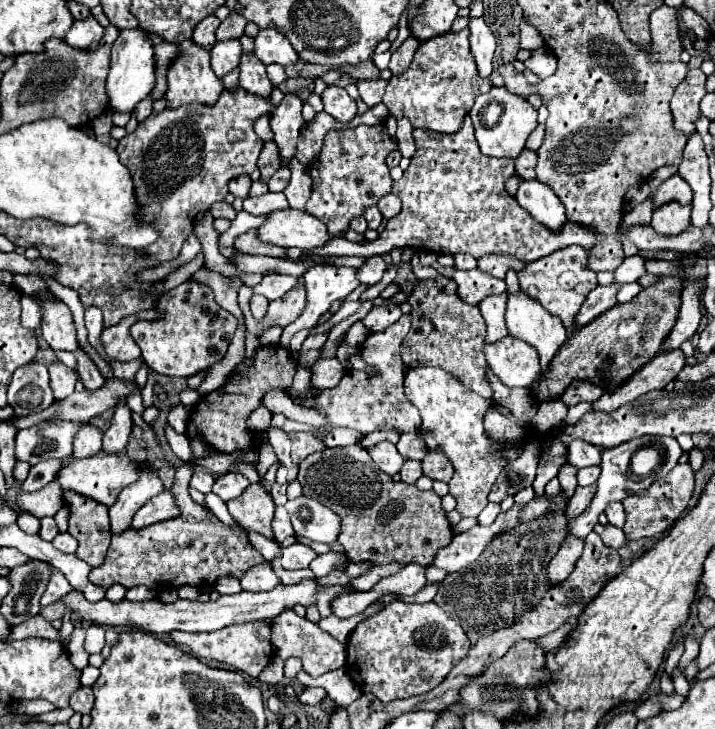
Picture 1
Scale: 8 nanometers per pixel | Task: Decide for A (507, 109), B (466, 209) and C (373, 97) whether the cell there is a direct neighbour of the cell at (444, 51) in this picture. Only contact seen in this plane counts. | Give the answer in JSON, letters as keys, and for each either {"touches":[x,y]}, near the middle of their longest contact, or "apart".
{"A":{"touches":[476,97]},"B":{"touches":[442,132]},"C":{"touches":[384,92]}}

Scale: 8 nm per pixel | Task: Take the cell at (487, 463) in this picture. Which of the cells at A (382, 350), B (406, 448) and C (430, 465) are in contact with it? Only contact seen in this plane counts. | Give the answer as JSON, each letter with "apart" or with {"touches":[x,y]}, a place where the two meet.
{"A":{"touches":[410,401]},"B":{"touches":[423,440]},"C":{"touches":[448,459]}}

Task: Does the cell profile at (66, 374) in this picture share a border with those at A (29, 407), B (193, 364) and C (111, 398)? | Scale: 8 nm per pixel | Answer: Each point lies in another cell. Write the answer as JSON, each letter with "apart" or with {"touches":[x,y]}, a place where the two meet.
{"A":{"touches":[50,384]},"B":"apart","C":{"touches":[65,397]}}

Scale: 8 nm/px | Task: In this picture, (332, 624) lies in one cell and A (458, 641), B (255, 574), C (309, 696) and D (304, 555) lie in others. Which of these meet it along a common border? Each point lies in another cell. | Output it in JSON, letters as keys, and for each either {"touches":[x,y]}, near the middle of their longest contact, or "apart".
{"A":{"touches":[360,621]},"B":"apart","C":"apart","D":"apart"}

